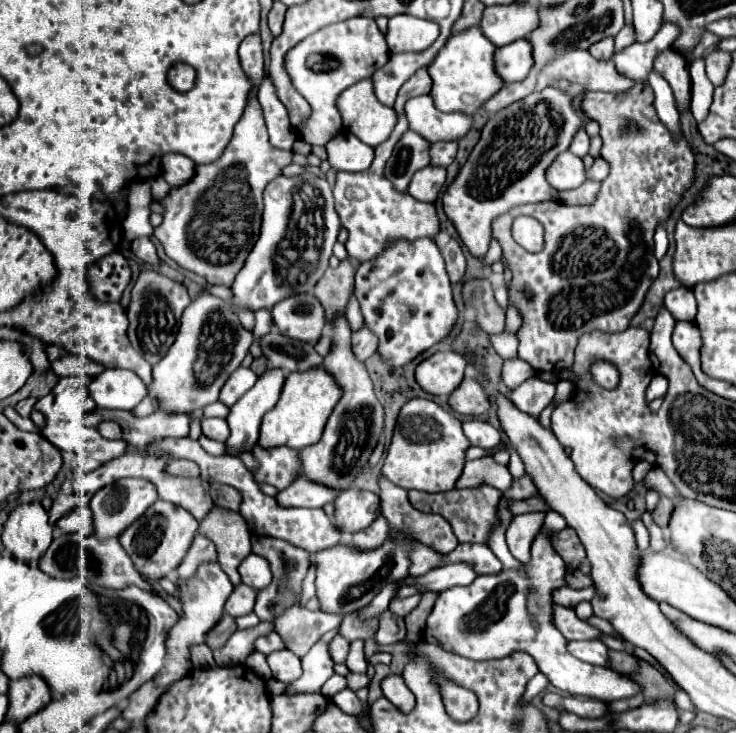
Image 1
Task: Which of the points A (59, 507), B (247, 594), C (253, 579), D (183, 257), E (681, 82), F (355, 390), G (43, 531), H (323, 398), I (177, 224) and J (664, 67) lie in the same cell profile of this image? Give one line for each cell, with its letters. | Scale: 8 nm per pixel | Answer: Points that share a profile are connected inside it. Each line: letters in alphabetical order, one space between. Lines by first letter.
A
B
C
D I
E J
F
G
H

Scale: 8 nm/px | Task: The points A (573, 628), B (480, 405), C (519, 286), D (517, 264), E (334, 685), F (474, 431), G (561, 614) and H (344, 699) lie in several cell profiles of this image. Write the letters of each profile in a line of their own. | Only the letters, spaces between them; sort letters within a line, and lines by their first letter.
A G
B
C D
E
F
H

